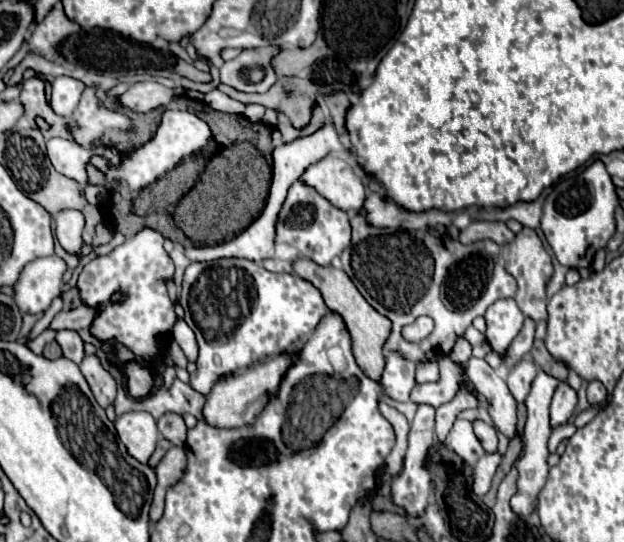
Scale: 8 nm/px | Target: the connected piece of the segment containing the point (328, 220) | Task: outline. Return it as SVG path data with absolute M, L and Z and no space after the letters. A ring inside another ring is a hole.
M299 181L289 187L287 199L277 217L275 243L289 243L317 265L329 265L331 259L337 257L349 245L349 237L351 237L351 225L345 211L329 205L329 201L317 197L313 189L301 185Z

